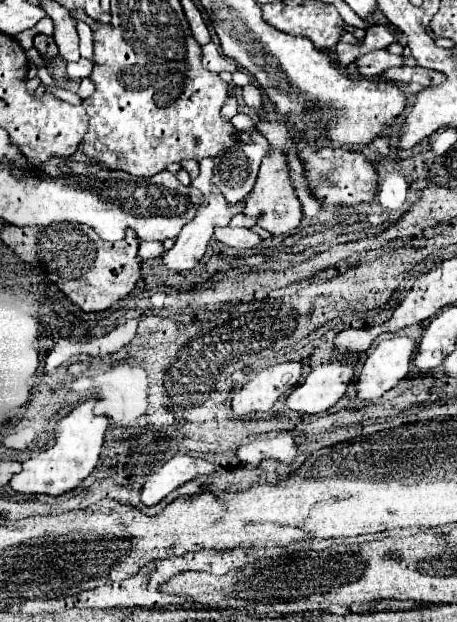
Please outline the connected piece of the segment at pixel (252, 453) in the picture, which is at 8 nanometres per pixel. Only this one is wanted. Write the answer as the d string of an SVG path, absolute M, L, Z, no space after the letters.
M271 431L267 435L259 435L249 443L241 445L237 449L237 459L241 463L251 463L251 465L257 465L265 457L273 457L283 463L289 463L293 461L295 453L297 453L297 447L289 431L279 431L279 433Z

